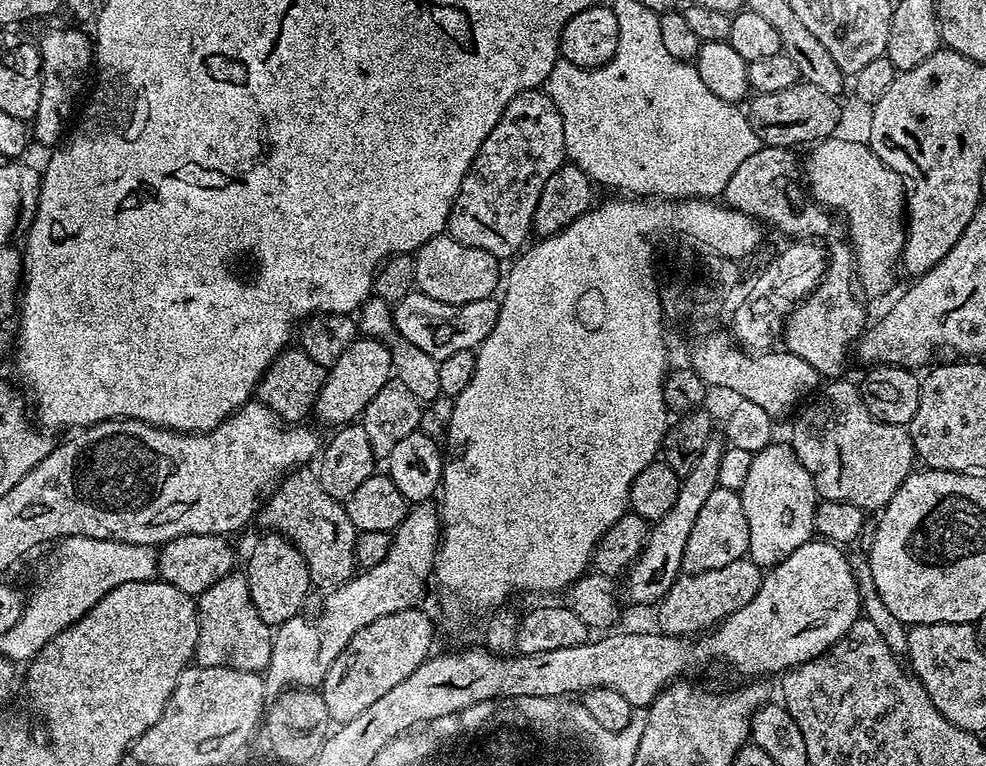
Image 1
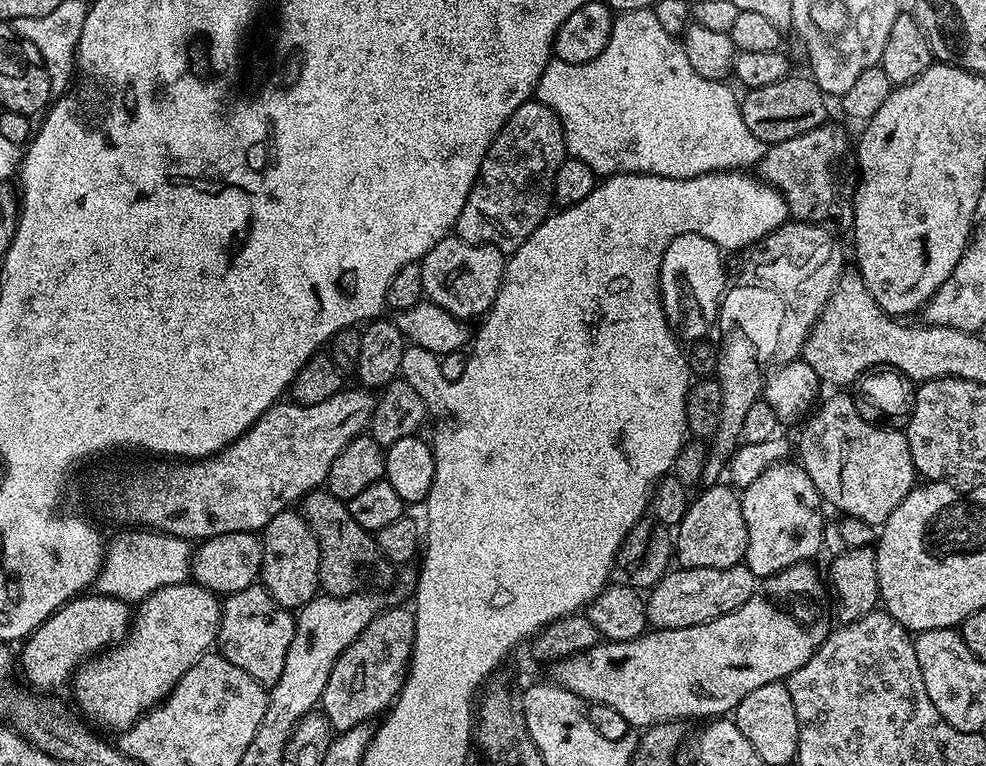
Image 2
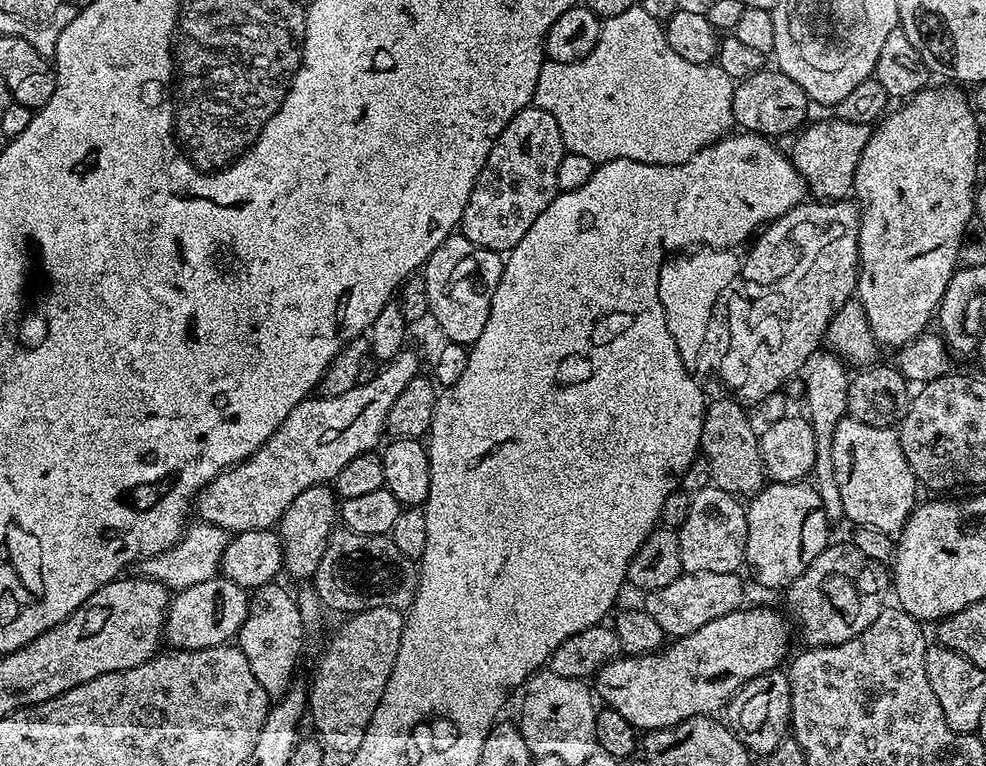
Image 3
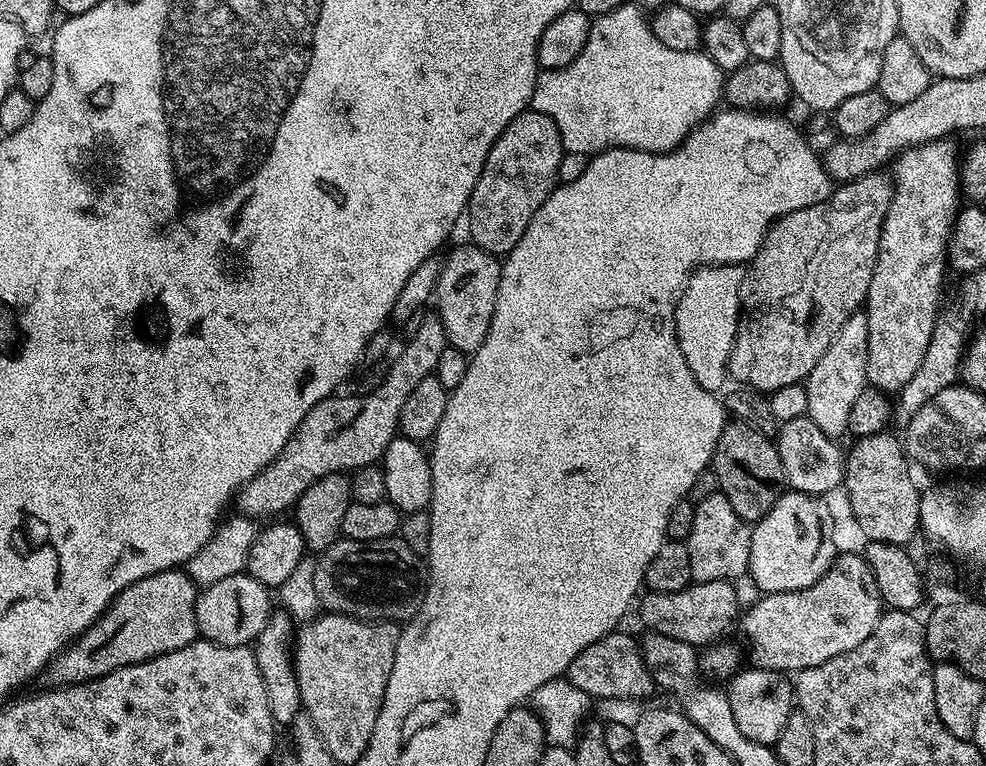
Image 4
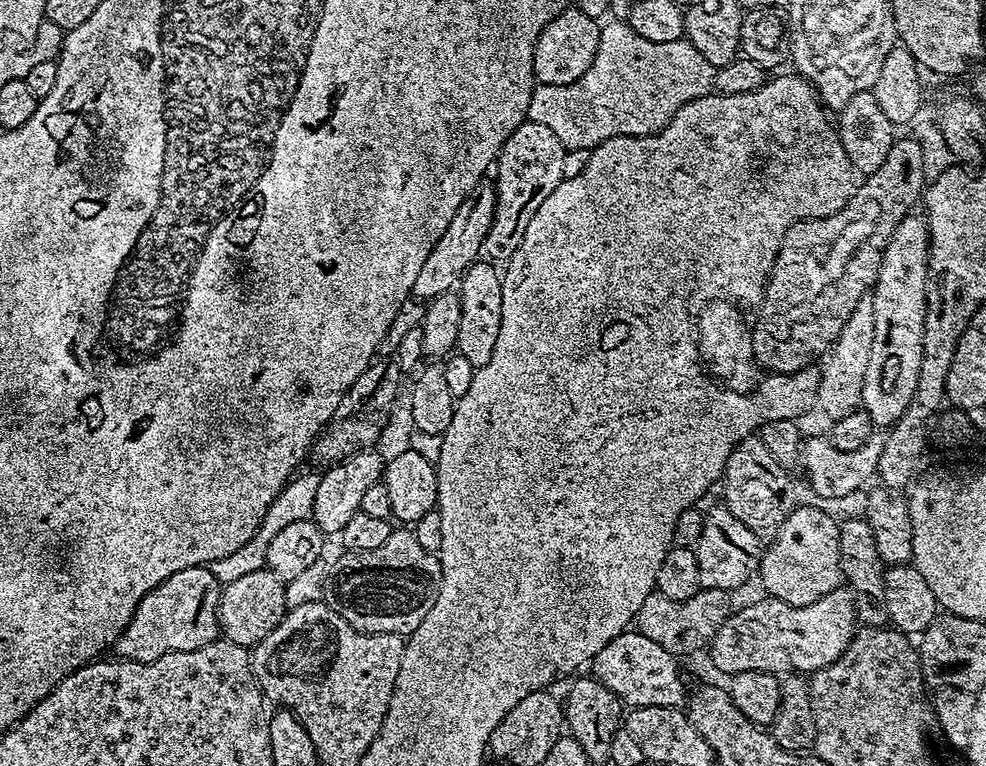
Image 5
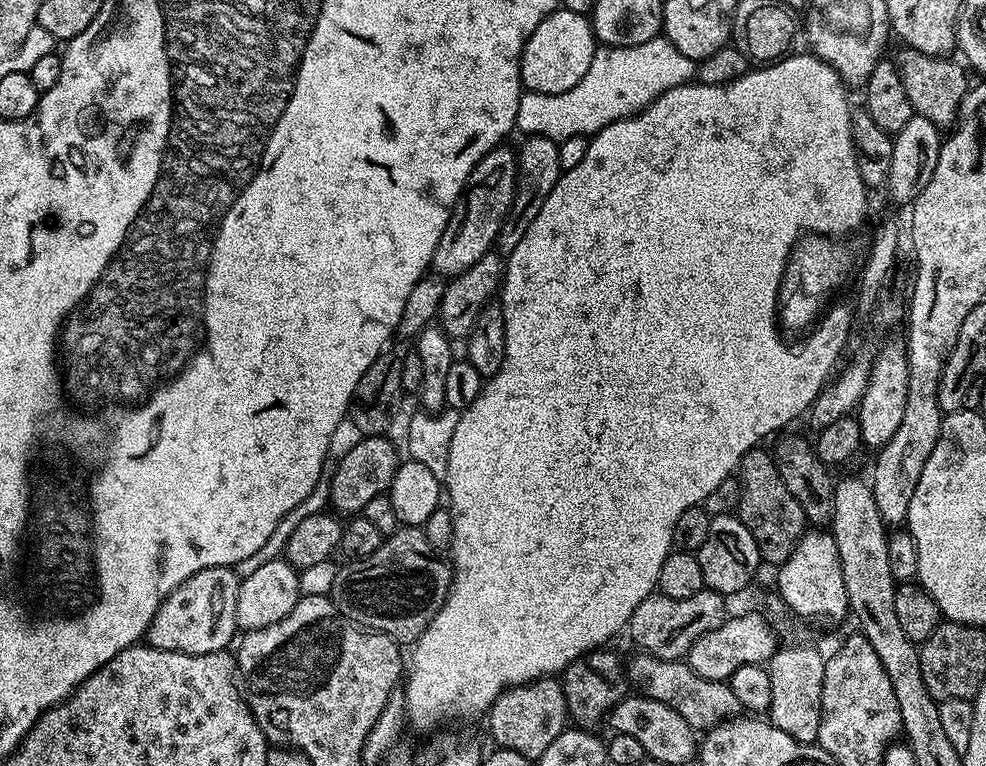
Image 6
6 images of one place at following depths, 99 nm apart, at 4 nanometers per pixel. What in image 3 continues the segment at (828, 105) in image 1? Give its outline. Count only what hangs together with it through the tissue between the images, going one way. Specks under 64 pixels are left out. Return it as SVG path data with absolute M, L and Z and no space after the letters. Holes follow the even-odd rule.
M765 70L736 84L732 99L732 118L745 132L777 138L776 136L784 136L787 132L795 133L803 129L809 119L808 108L810 109L808 95L804 93L802 86L798 86L798 82L794 82L794 78L779 70Z

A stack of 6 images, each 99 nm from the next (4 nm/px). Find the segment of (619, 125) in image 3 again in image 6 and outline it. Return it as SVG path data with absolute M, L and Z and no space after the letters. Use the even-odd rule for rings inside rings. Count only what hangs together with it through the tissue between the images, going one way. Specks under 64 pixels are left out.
M667 38L647 40L631 46L604 46L593 56L586 74L570 90L565 92L525 91L520 98L516 111L515 127L521 128L524 134L547 136L549 140L563 142L573 138L584 138L595 134L607 124L625 119L648 107L656 97L667 92L669 88L683 85L694 76L694 61L684 56Z

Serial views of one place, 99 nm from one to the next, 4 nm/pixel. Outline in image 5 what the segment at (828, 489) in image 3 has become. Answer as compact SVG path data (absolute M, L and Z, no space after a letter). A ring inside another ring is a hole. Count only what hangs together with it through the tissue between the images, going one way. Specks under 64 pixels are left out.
M871 293L862 296L860 302L854 308L854 313L847 319L846 326L831 346L831 350L820 362L819 386L814 397L817 409L830 417L830 420L837 420L845 417L846 414L855 411L860 404L862 386L865 384L866 367L869 366L870 351L874 346L874 304Z

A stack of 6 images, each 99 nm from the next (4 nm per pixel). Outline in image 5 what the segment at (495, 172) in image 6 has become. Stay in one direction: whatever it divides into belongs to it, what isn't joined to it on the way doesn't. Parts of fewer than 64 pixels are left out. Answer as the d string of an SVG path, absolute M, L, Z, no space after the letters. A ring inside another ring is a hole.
M477 187L458 206L458 214L450 218L450 226L446 226L446 234L438 238L434 250L426 258L426 263L418 273L418 278L414 278L412 287L412 296L421 302L432 300L438 294L446 294L453 291L459 285L464 271L471 264L477 263L484 247L484 239L490 228L494 206L496 205L496 196L491 187Z

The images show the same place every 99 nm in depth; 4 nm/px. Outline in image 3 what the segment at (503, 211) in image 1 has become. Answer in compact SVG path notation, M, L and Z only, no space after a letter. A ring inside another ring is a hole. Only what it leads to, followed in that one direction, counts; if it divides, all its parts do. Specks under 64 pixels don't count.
M535 106L522 109L502 130L496 144L486 158L486 166L482 174L478 174L474 190L470 194L470 202L466 202L464 217L460 219L459 231L470 242L483 248L489 248L501 254L512 251L522 238L526 238L526 230L534 226L534 218L550 206L550 202L558 195L556 179L558 178L558 162L562 162L565 154L562 142L562 130L558 130L558 122L554 122L554 114L546 114L546 110Z

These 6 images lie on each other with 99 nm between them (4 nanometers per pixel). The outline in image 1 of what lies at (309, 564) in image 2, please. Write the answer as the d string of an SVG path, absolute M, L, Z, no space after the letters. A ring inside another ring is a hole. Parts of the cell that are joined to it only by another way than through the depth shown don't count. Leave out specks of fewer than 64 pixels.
M274 531L264 535L268 536L262 537L248 556L246 575L250 596L258 614L262 614L269 626L279 626L305 611L308 591L313 591L314 585L306 558L294 547L292 541Z

